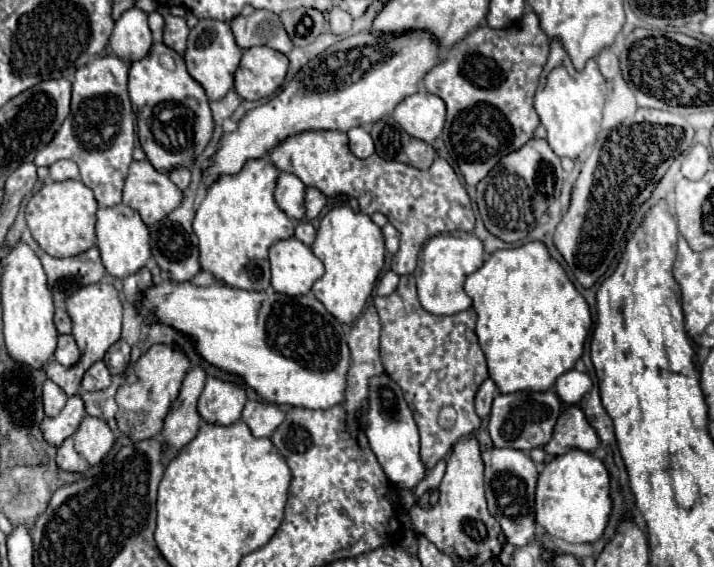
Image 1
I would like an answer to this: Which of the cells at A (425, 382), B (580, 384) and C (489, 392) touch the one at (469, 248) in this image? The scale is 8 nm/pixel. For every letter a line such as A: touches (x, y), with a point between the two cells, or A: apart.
A: touches (427, 310)
B: apart
C: apart

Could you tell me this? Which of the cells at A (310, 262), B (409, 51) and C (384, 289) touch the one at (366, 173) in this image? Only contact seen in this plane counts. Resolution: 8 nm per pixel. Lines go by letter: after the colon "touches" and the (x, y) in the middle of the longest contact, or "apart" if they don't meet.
A: apart
B: touches (301, 132)
C: touches (395, 272)

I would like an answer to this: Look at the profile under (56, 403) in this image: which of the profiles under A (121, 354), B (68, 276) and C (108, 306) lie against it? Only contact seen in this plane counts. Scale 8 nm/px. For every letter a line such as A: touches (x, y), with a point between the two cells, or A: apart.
A: apart
B: apart
C: touches (63, 390)

